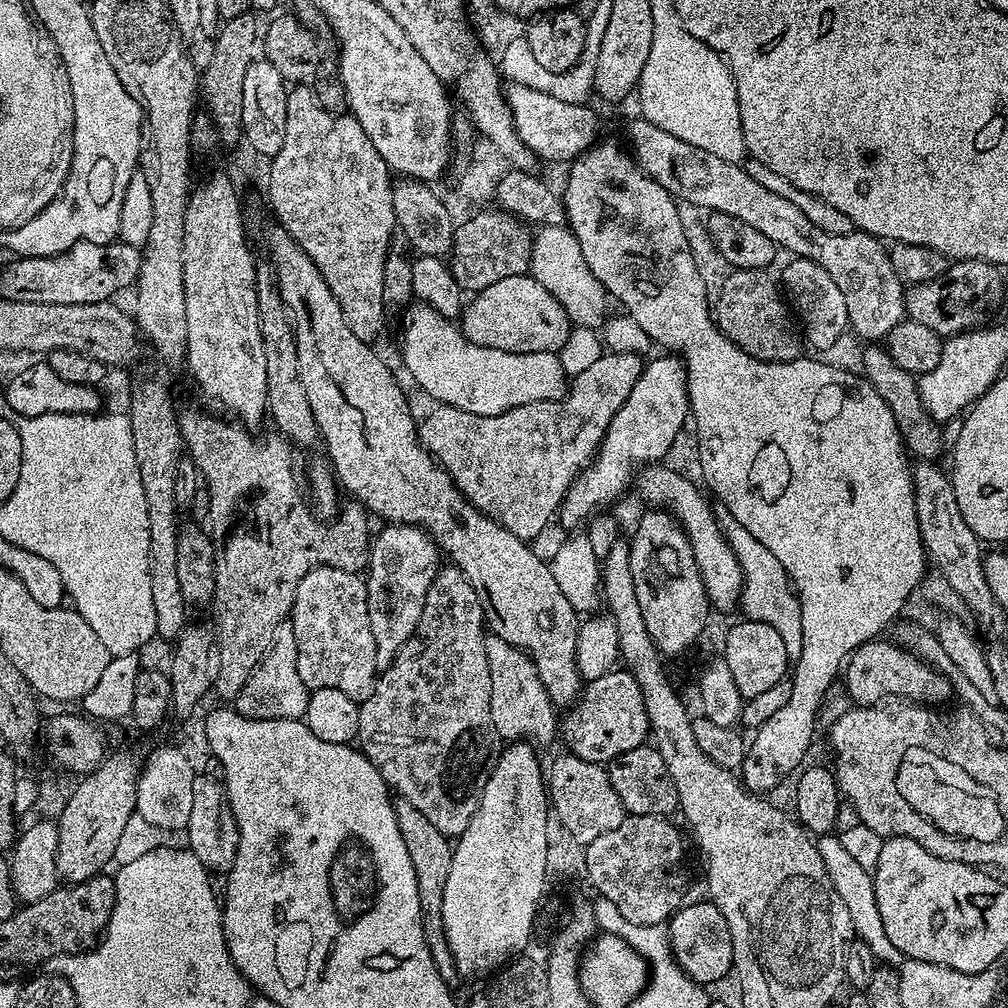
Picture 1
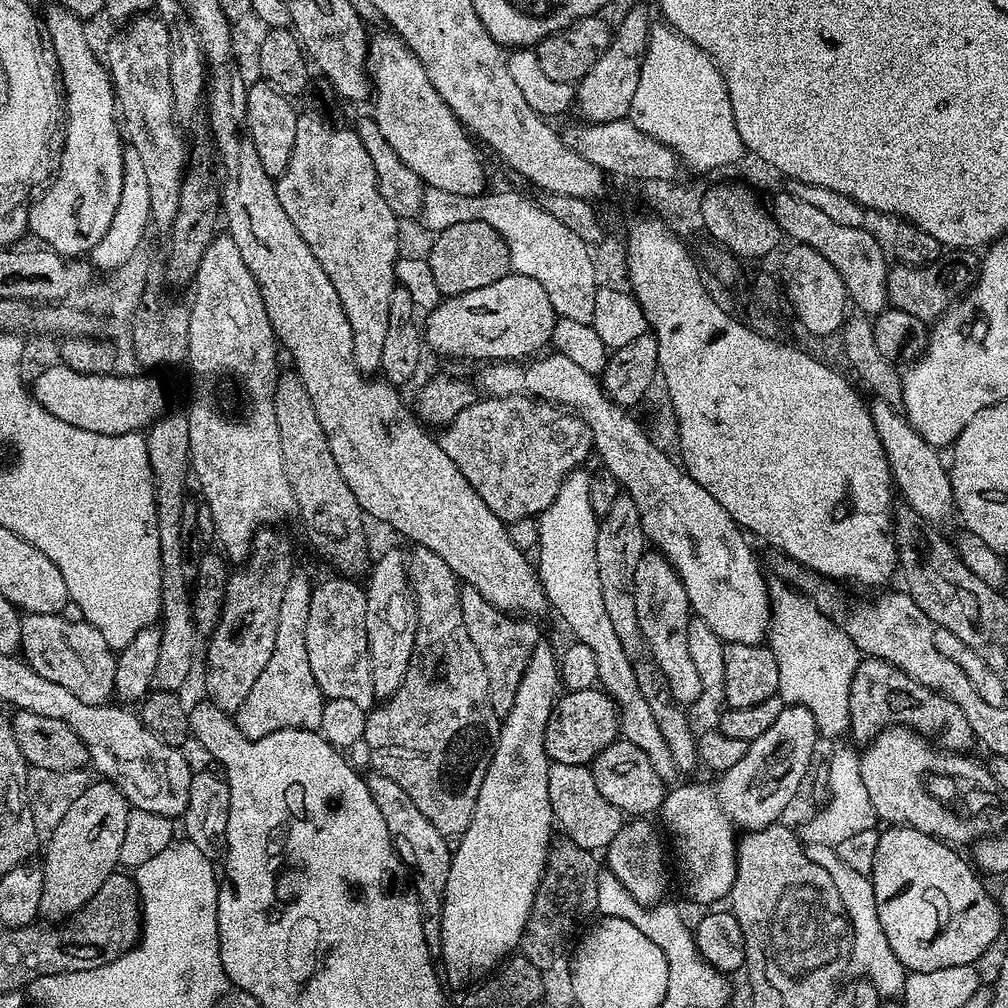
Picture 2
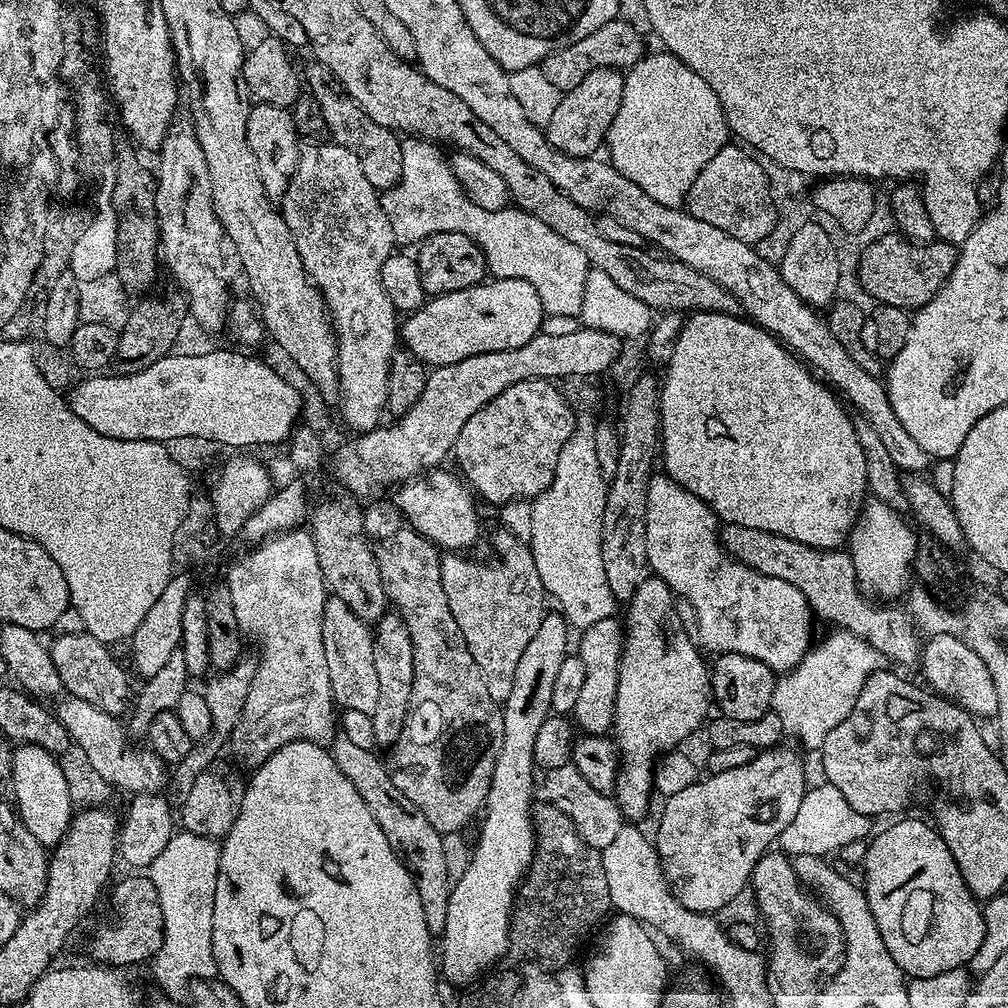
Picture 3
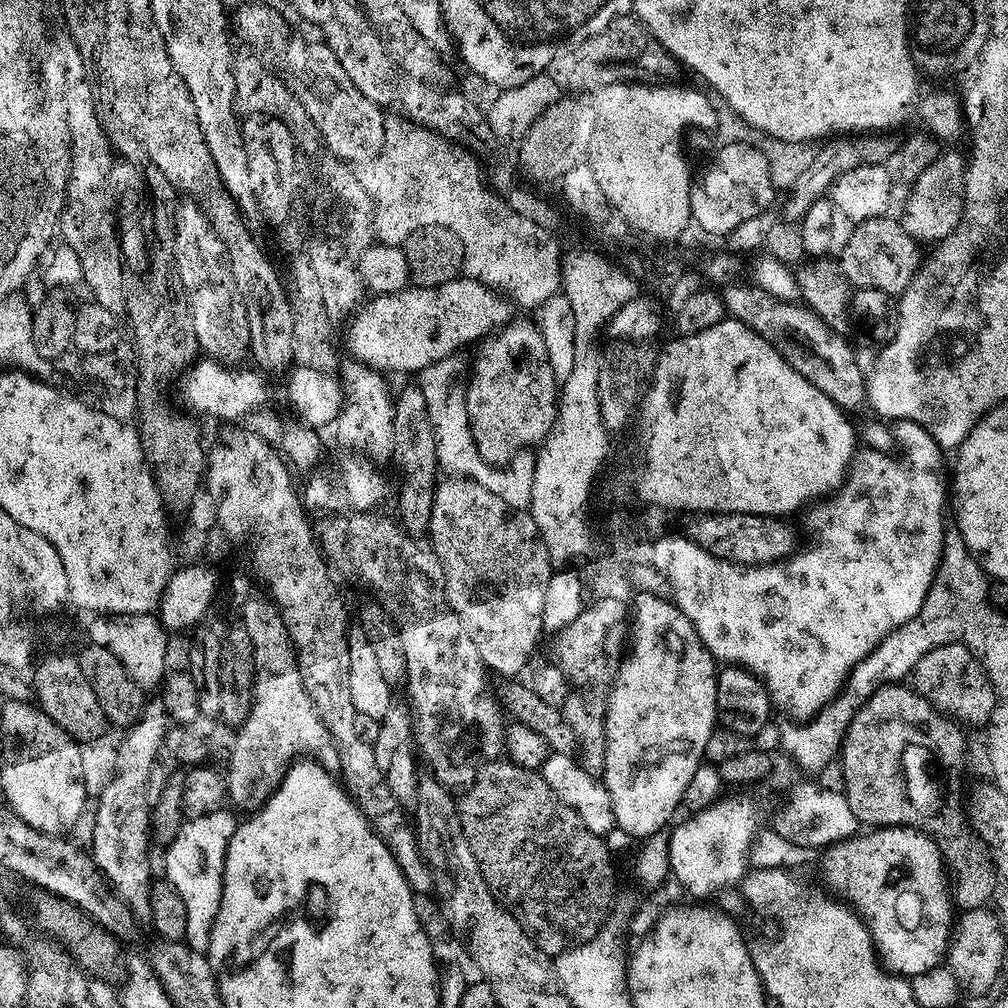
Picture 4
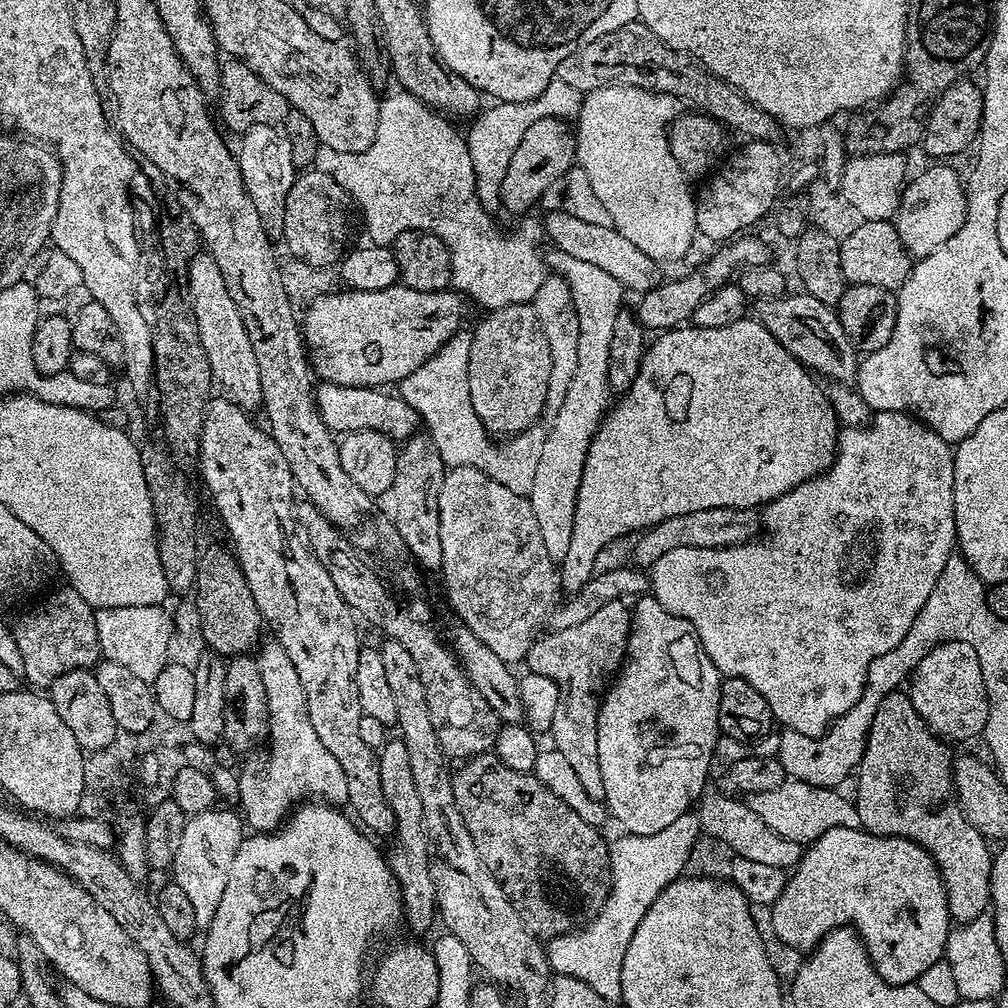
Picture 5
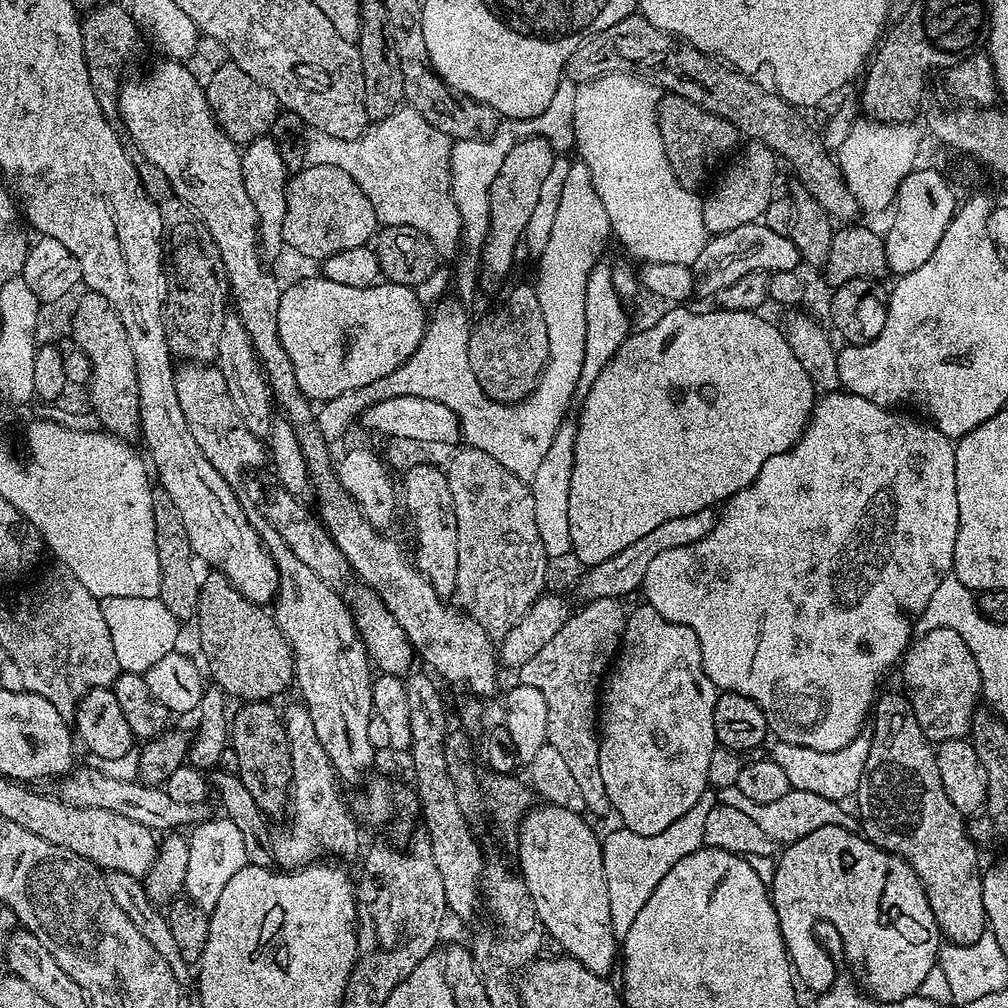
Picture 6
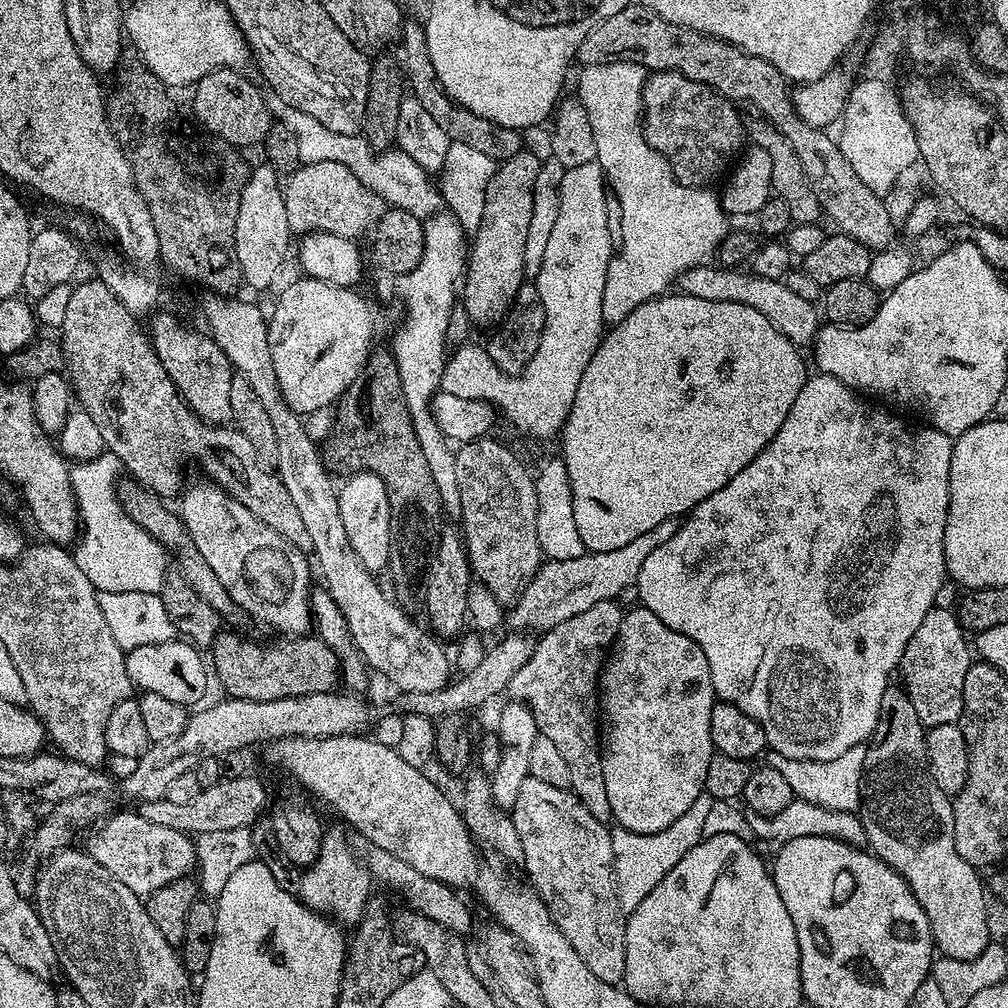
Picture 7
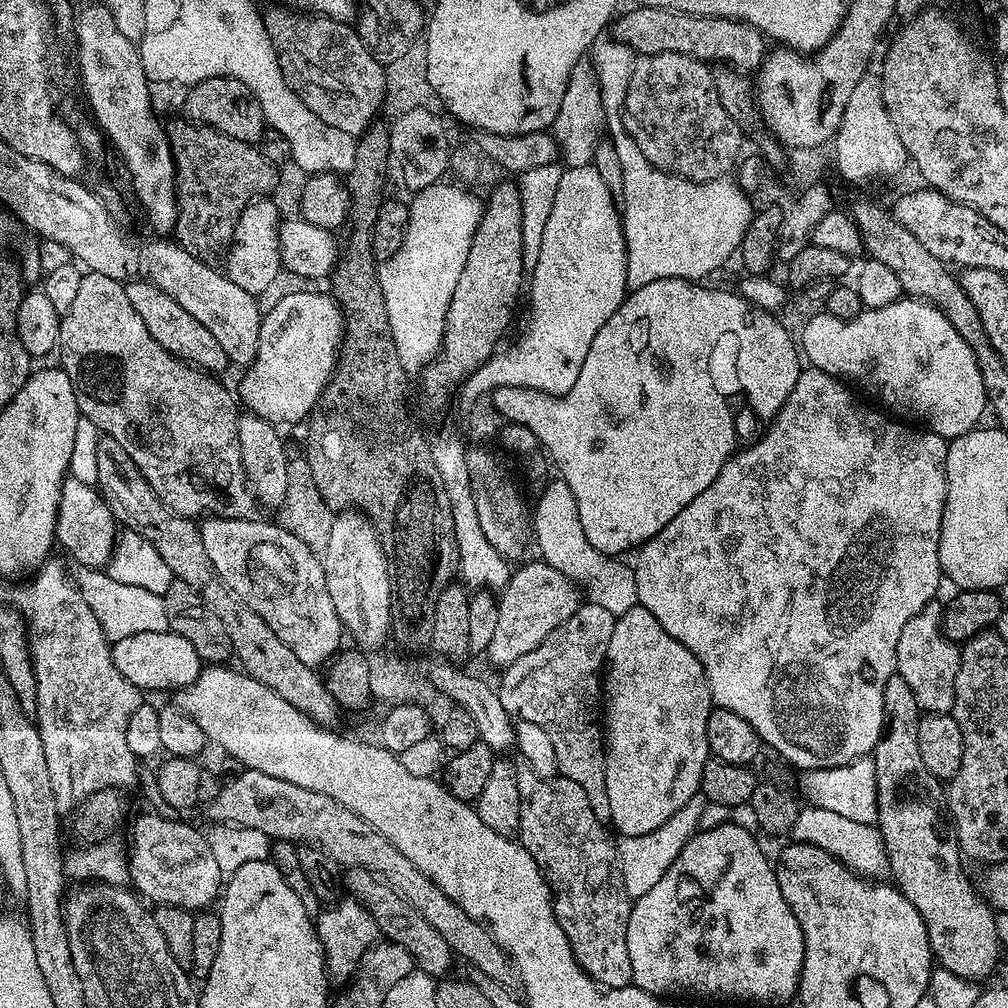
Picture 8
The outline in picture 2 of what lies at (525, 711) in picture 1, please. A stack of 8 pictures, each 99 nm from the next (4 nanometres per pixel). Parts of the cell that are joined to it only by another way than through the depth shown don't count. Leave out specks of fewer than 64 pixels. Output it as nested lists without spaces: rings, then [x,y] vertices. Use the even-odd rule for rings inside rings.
[[[467,586],[461,587],[460,601],[462,622],[466,622],[466,634],[470,634],[470,642],[474,642],[478,654],[482,654],[482,666],[486,666],[490,706],[497,716],[503,718],[514,706],[518,682],[522,682],[526,662],[530,662],[532,648],[538,643],[536,628],[532,625],[535,623],[528,618],[517,618],[515,615],[500,612],[493,604],[485,602],[478,590]]]

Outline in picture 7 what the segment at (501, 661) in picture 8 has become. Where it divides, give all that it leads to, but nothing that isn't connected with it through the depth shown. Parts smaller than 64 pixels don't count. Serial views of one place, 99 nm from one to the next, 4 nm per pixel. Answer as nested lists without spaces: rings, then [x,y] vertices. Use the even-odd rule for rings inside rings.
[[[679,519],[658,522],[654,530],[646,530],[634,538],[627,546],[618,546],[618,550],[606,550],[605,552],[585,551],[583,556],[570,558],[569,560],[548,560],[541,563],[540,569],[528,579],[520,595],[516,597],[507,613],[506,620],[512,628],[525,634],[543,634],[549,632],[554,626],[567,622],[569,618],[575,618],[590,610],[597,602],[603,600],[616,600],[619,595],[631,589],[636,583],[642,565],[653,550],[658,550],[662,542],[674,538],[679,530]]]

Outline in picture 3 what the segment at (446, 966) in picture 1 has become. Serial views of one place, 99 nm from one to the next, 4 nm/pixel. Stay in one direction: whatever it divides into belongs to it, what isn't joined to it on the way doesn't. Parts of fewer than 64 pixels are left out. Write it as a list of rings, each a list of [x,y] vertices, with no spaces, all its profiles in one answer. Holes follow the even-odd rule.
[[[342,734],[337,735],[330,745],[330,751],[338,770],[354,782],[354,790],[362,794],[362,802],[374,814],[374,822],[382,826],[382,834],[386,834],[386,842],[395,850],[400,861],[408,867],[414,886],[418,890],[418,898],[422,901],[422,915],[426,918],[428,932],[433,938],[443,937],[446,926],[446,910],[450,907],[450,876],[448,880],[448,856],[444,853],[445,837],[434,827],[430,826],[426,814],[394,786],[388,773],[388,765],[380,760],[371,748],[363,748],[350,742]]]

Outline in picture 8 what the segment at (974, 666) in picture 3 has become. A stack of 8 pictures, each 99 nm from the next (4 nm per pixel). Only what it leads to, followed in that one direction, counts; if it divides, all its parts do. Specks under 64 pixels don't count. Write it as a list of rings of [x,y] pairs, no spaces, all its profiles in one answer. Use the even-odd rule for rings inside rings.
[[[934,599],[906,626],[902,626],[902,634],[898,637],[896,651],[896,675],[903,678],[906,686],[914,693],[914,702],[918,702],[921,713],[947,712],[951,713],[954,706],[954,678],[958,678],[960,665],[960,648],[957,641],[946,638],[942,630],[942,614],[944,604]]]

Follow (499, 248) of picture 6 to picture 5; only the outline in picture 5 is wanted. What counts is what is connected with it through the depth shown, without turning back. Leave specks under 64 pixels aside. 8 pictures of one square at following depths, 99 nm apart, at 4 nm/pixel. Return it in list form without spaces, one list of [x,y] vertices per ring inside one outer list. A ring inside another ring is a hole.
[[[547,116],[526,134],[522,134],[522,142],[518,142],[518,150],[514,150],[514,158],[510,158],[510,166],[506,166],[506,178],[502,178],[500,187],[500,203],[512,212],[524,212],[527,208],[536,208],[542,194],[552,184],[560,184],[573,167],[576,158],[576,138],[573,129],[565,121]]]

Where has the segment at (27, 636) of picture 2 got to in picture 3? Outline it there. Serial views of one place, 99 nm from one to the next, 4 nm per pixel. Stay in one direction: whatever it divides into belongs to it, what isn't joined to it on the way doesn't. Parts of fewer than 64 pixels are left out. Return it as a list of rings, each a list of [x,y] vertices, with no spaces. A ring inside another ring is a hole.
[[[77,630],[58,637],[50,644],[50,651],[63,687],[71,695],[90,702],[90,706],[98,706],[98,710],[106,710],[106,714],[111,716],[120,718],[125,715],[130,704],[128,676],[124,673],[123,666],[112,657],[113,649],[109,645],[94,638],[89,632]]]

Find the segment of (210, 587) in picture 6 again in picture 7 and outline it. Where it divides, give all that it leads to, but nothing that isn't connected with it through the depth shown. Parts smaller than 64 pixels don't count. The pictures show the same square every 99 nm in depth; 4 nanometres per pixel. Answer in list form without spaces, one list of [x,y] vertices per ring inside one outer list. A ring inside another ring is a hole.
[[[222,632],[212,643],[212,668],[229,697],[248,701],[272,701],[288,696],[328,693],[337,689],[342,660],[326,640],[324,642],[306,634],[276,638],[280,640],[260,645],[239,636],[236,632]]]

